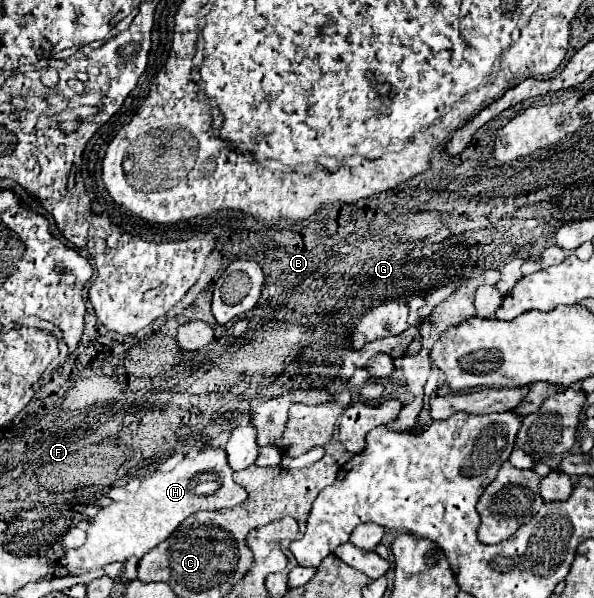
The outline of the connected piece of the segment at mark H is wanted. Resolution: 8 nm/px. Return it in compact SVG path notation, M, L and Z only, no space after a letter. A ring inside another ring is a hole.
M206 447L196 455L196 459L182 459L170 471L158 469L148 477L142 477L140 487L136 483L134 495L124 495L120 497L120 501L110 503L110 511L96 513L86 531L86 543L78 549L66 551L66 569L70 573L86 573L106 567L112 561L122 563L132 557L142 559L142 555L168 539L172 531L196 511L218 511L224 507L236 507L244 499L246 491L238 483L234 483L224 449ZM212 471L218 471L218 475L212 475Z

